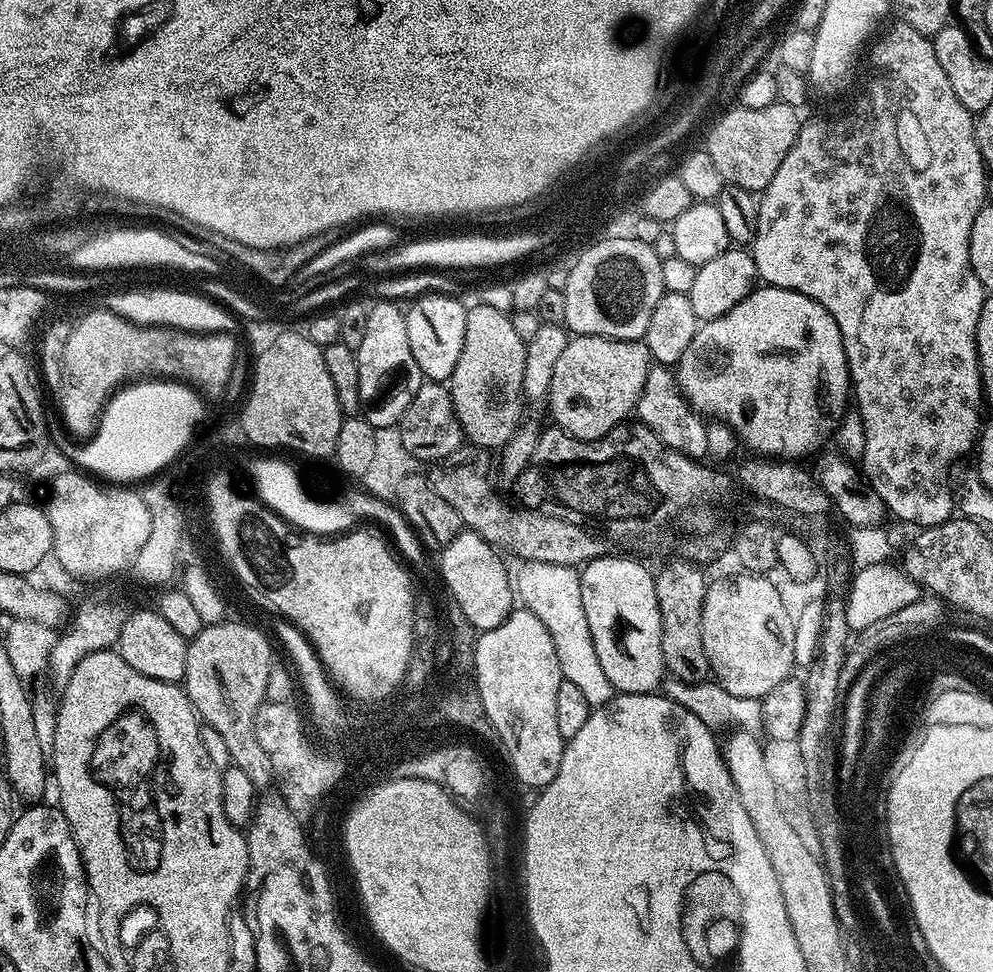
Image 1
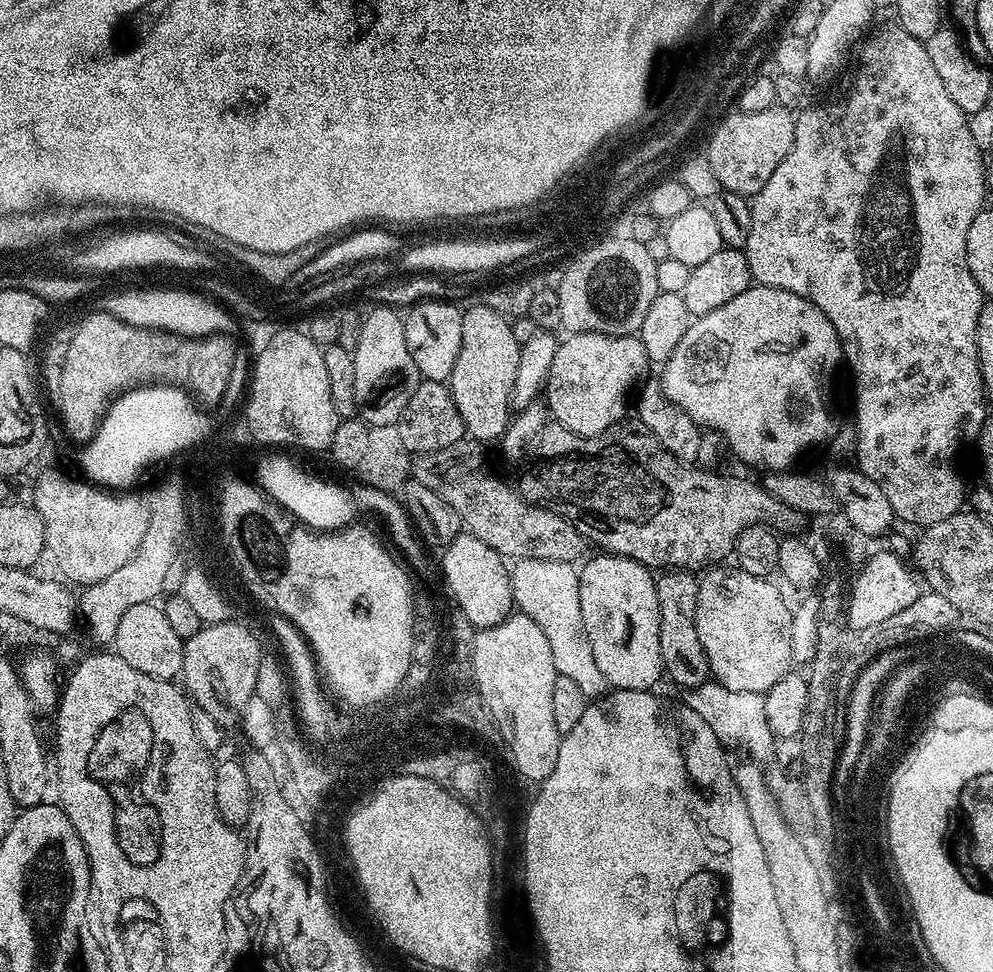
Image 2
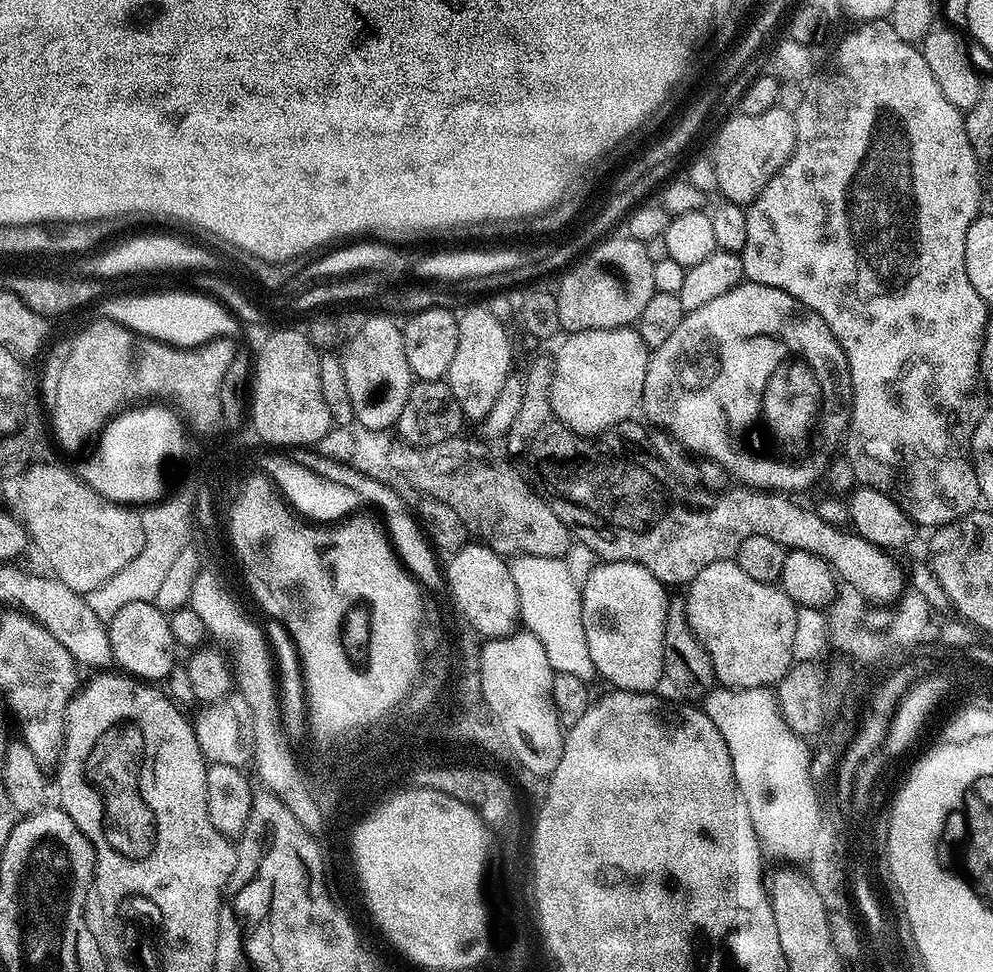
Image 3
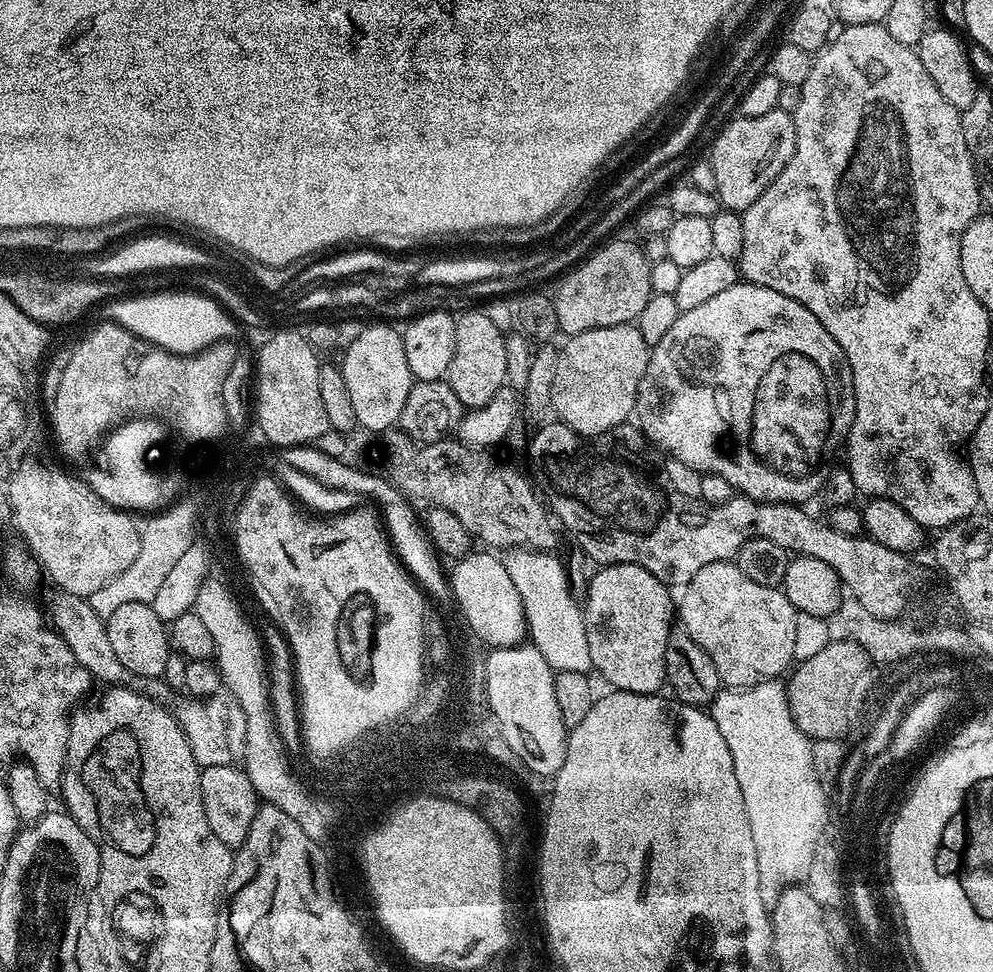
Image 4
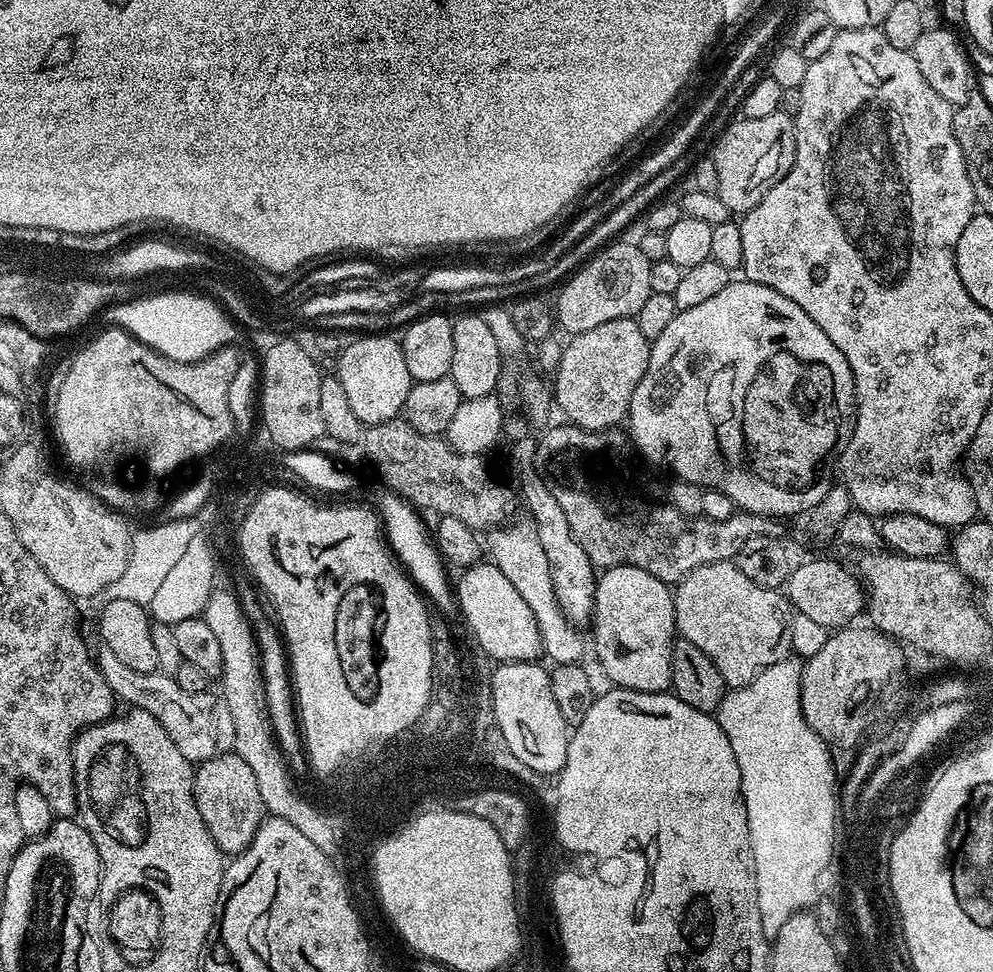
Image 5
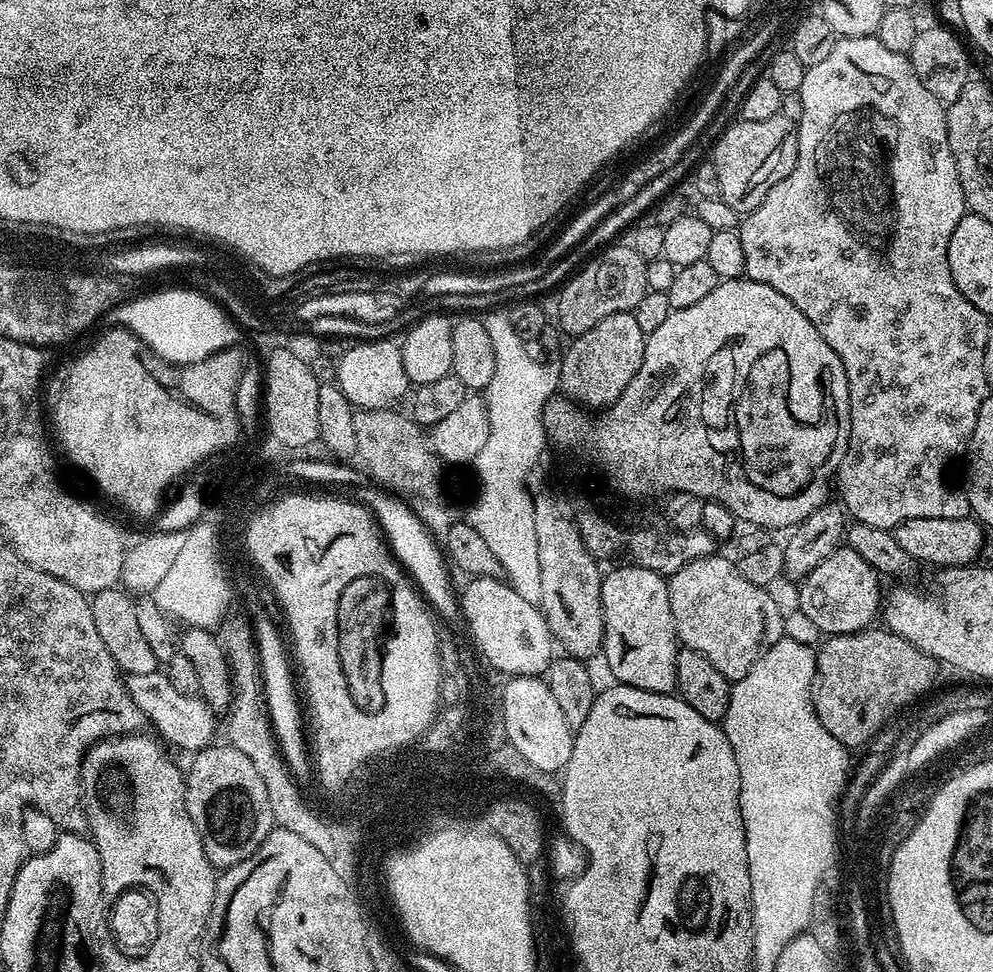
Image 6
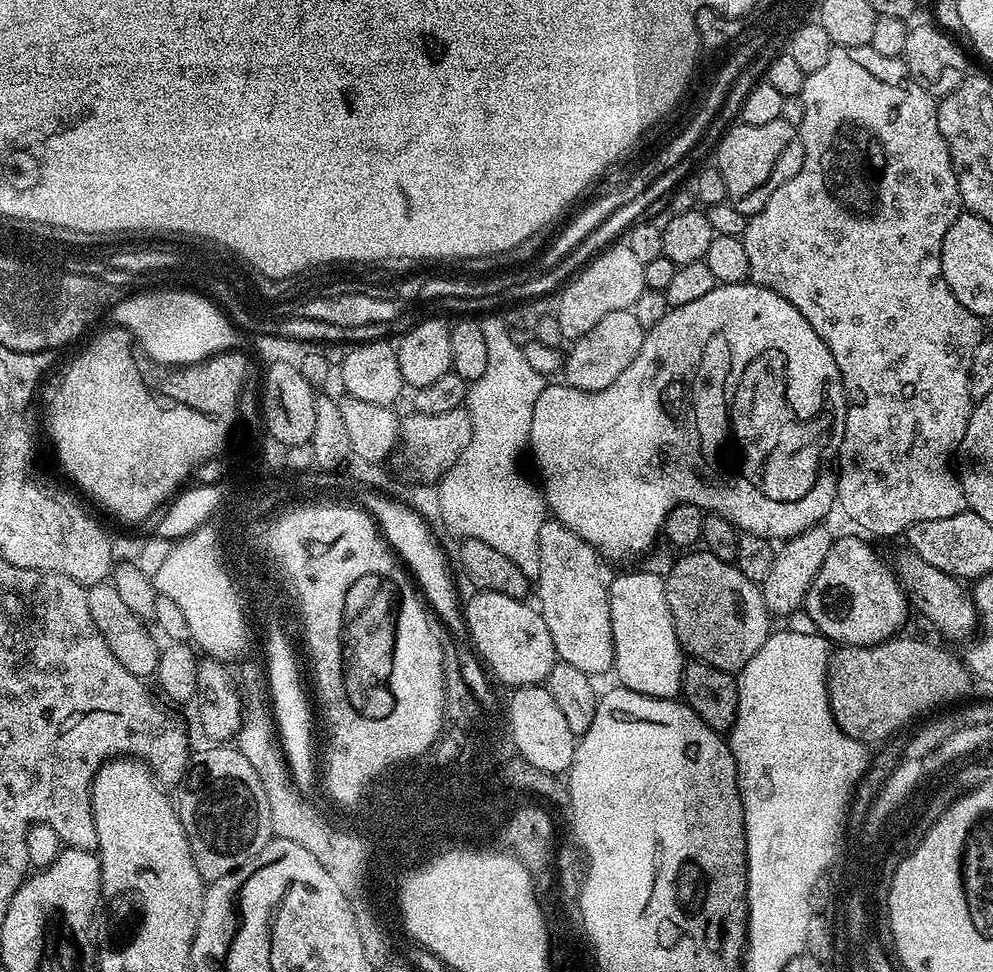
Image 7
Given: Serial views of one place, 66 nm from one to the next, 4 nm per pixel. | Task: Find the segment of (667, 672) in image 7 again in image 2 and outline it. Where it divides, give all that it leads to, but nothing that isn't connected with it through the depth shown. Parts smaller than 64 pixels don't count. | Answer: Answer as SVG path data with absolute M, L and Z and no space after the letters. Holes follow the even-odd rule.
M596 554L585 568L579 569L582 622L594 650L594 662L602 670L605 685L616 690L655 689L662 680L660 653L660 603L653 573L643 564L625 556Z

